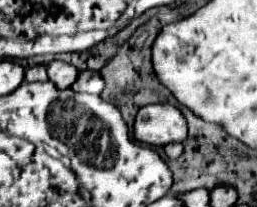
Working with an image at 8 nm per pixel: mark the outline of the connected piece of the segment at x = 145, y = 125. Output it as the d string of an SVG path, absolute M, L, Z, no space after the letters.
M145 105L139 109L133 125L133 137L147 145L167 145L185 141L187 123L173 105Z

